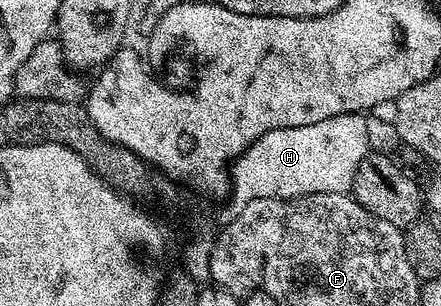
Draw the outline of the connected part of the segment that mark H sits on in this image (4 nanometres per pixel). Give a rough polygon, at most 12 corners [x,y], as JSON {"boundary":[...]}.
{"boundary":[[366,115],[269,130],[230,165],[229,200],[350,193]]}

